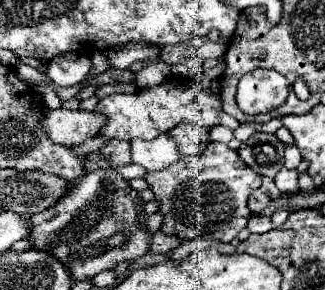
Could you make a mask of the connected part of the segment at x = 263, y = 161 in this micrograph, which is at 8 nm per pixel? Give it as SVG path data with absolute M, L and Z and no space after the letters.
M255 132L241 144L237 152L245 160L245 164L261 176L275 178L283 168L283 142L275 134Z

